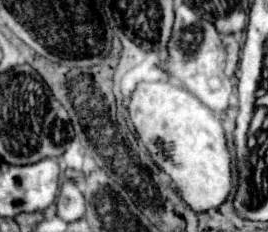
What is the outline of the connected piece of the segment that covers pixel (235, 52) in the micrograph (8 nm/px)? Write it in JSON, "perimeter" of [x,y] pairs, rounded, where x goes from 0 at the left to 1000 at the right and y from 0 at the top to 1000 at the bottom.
{"perimeter":[[[832,151],[832,185],[840,185],[840,211],[847,211],[847,297],[840,315],[862,332],[884,297],[884,263],[892,263],[892,177],[877,151]]]}

